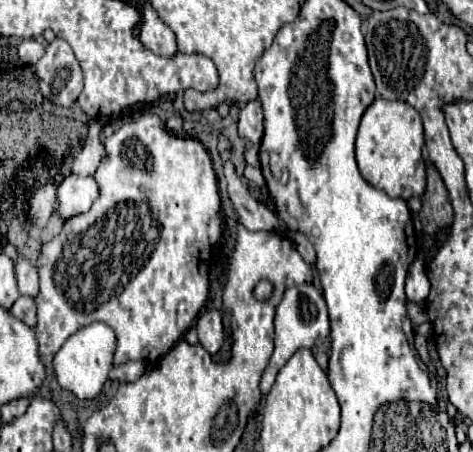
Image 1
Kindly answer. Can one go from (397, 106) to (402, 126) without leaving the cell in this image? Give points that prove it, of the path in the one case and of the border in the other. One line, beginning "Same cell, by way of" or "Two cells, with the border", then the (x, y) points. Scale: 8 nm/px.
Same cell, by way of (394, 116)

